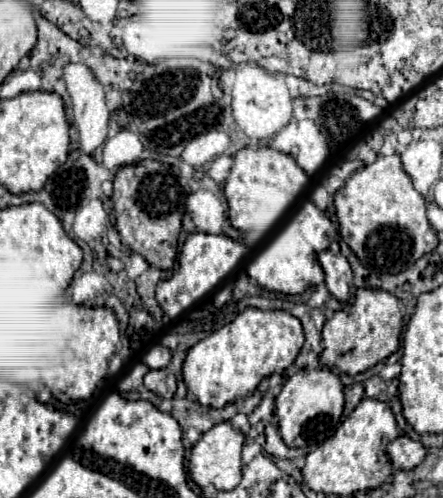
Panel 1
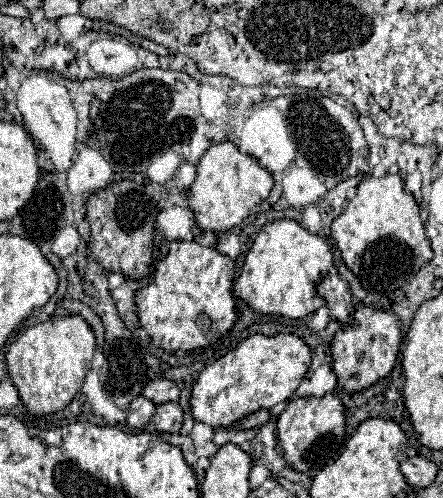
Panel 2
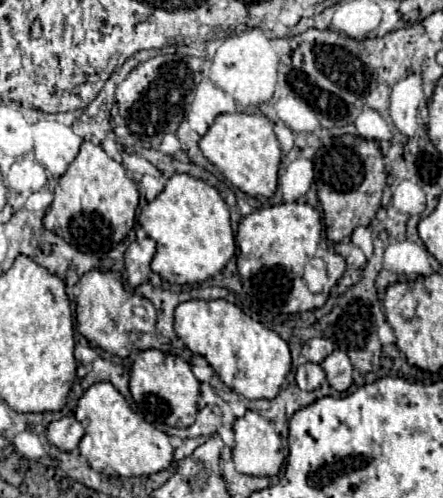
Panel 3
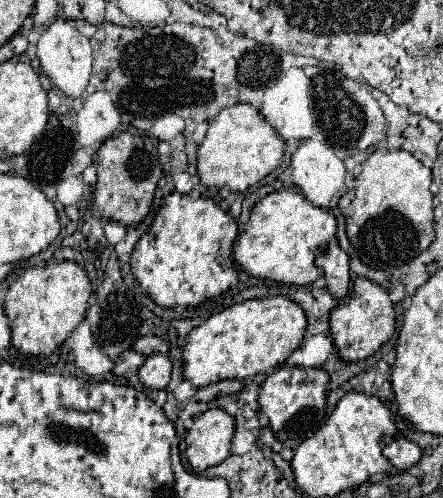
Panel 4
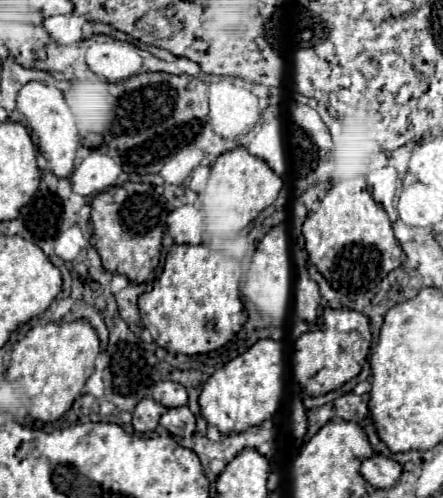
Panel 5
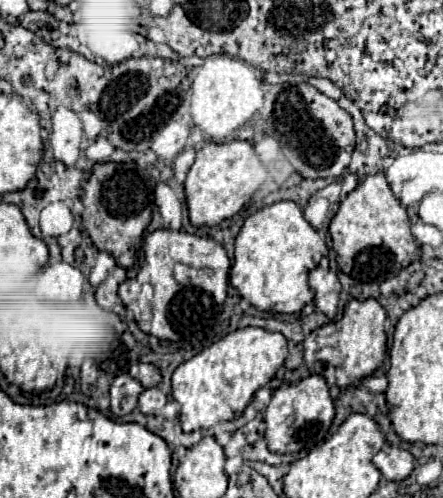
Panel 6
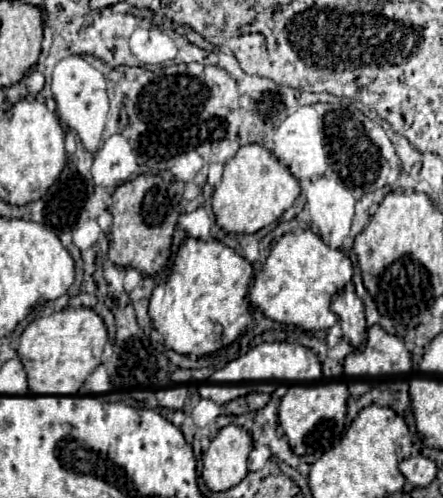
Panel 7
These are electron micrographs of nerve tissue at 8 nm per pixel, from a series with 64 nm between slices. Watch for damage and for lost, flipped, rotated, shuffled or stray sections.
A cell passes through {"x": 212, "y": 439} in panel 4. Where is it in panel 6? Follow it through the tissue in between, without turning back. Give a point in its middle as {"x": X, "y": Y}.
{"x": 202, "y": 478}

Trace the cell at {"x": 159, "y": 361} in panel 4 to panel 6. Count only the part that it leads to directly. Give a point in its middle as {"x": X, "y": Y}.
{"x": 151, "y": 402}

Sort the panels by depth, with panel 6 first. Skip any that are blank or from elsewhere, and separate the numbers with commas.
6, 3, 1, 5, 2, 7, 4

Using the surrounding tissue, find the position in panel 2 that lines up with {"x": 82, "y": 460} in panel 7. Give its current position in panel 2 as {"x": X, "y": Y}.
{"x": 84, "y": 484}

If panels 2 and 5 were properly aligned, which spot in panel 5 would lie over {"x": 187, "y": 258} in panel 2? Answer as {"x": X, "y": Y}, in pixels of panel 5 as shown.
{"x": 193, "y": 258}

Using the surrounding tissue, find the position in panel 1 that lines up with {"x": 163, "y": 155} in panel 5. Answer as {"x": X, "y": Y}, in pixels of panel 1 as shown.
{"x": 184, "y": 136}

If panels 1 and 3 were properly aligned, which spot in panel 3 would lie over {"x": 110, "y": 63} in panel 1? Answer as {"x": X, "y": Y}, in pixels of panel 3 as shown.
{"x": 392, "y": 38}

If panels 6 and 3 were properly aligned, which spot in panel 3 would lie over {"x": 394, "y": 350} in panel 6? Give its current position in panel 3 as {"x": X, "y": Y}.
{"x": 69, "y": 321}

